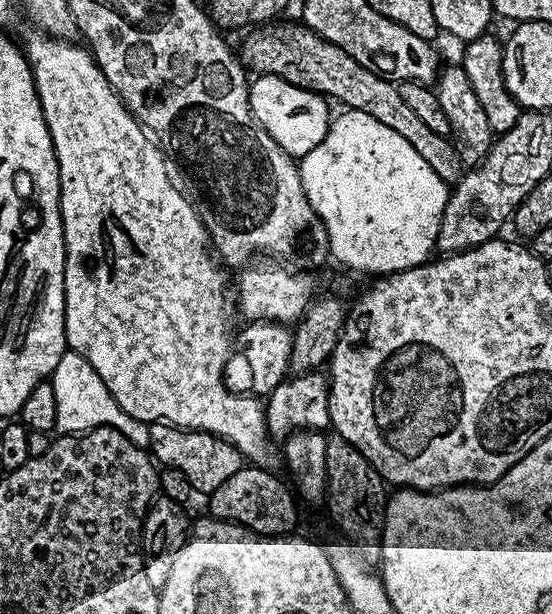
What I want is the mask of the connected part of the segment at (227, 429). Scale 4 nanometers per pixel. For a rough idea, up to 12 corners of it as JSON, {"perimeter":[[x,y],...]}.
{"perimeter":[[23,52],[60,172],[64,340],[120,409],[253,466],[230,281],[91,52]]}

